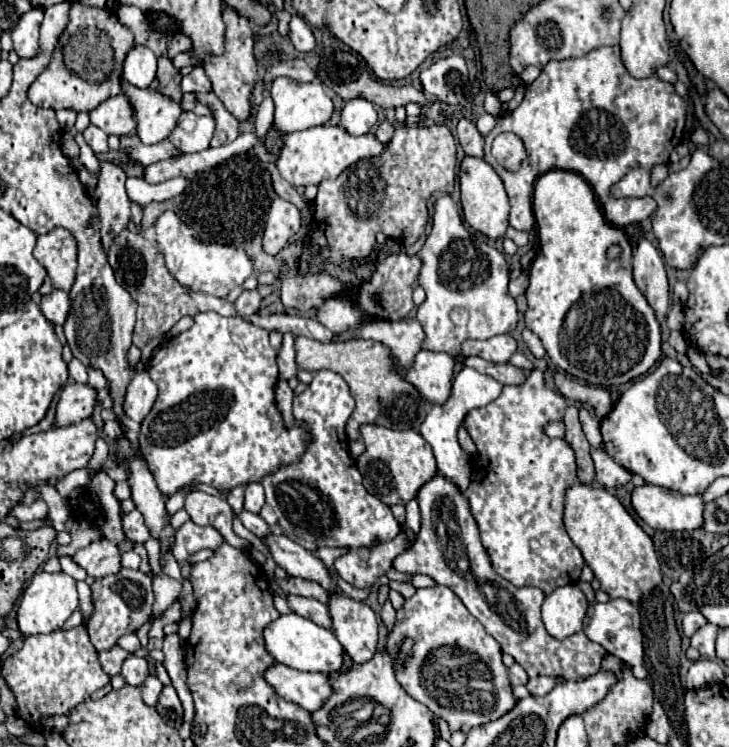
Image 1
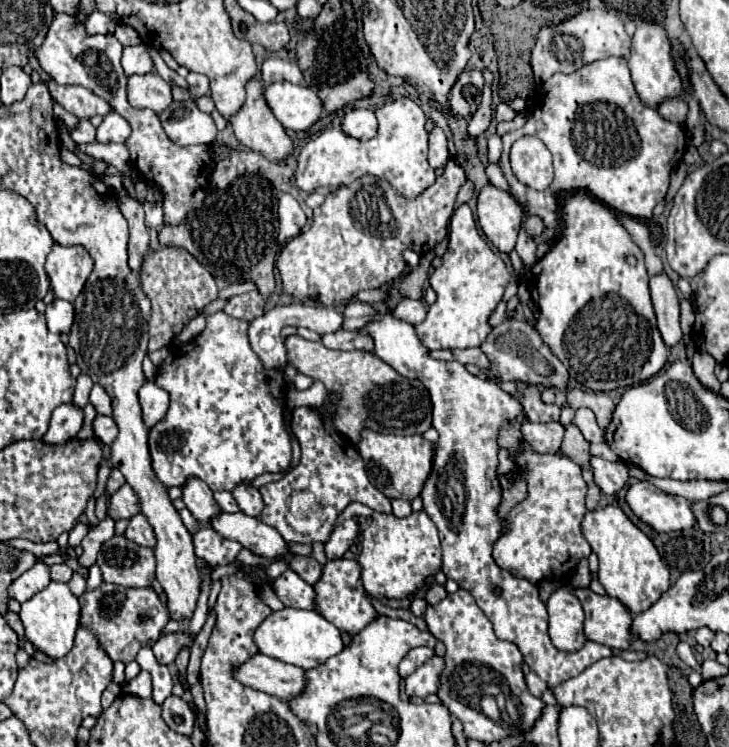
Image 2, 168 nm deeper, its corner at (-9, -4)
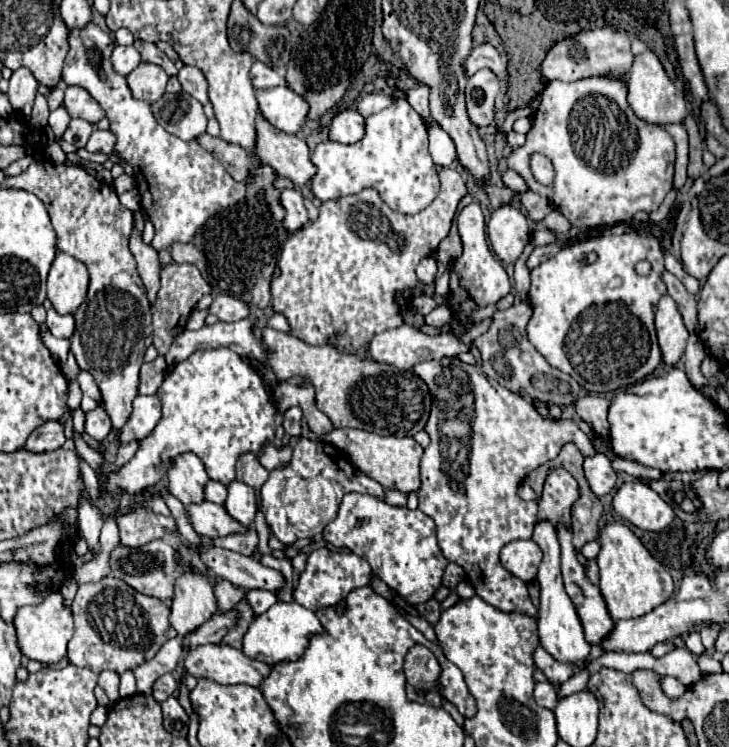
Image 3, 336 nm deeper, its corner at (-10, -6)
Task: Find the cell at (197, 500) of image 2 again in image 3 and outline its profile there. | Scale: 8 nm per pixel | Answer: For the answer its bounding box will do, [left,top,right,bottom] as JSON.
[168,455,208,505]

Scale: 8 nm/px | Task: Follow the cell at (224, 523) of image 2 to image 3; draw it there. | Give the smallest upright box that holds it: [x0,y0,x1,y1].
[186,501,248,539]

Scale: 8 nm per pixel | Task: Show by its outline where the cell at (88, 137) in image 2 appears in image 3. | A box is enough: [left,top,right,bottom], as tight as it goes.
[64,119,94,147]

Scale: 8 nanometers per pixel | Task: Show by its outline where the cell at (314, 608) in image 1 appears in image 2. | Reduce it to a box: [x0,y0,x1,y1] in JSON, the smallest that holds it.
[271,569,315,609]

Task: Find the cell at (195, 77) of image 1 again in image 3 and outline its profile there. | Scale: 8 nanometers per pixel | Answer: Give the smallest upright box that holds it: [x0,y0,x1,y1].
[178,65,208,105]

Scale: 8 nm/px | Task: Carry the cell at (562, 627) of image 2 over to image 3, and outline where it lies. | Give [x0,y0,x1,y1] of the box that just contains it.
[532,521,590,663]

